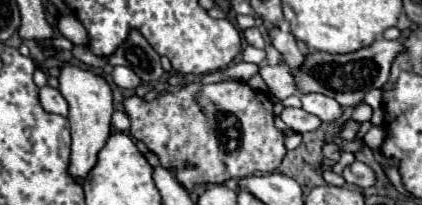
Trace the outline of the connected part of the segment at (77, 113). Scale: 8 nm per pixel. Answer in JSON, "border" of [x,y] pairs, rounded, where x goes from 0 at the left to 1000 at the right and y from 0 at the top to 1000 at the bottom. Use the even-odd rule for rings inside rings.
{"border":[[[154,312],[140,371],[140,449],[164,498],[164,595],[168,595],[168,780],[164,780],[164,849],[182,878],[182,898],[201,898],[201,859],[230,800],[230,751],[249,712],[254,673],[263,663],[263,556],[268,556],[268,468],[258,410],[225,371],[211,341],[192,341],[182,322]]]}

